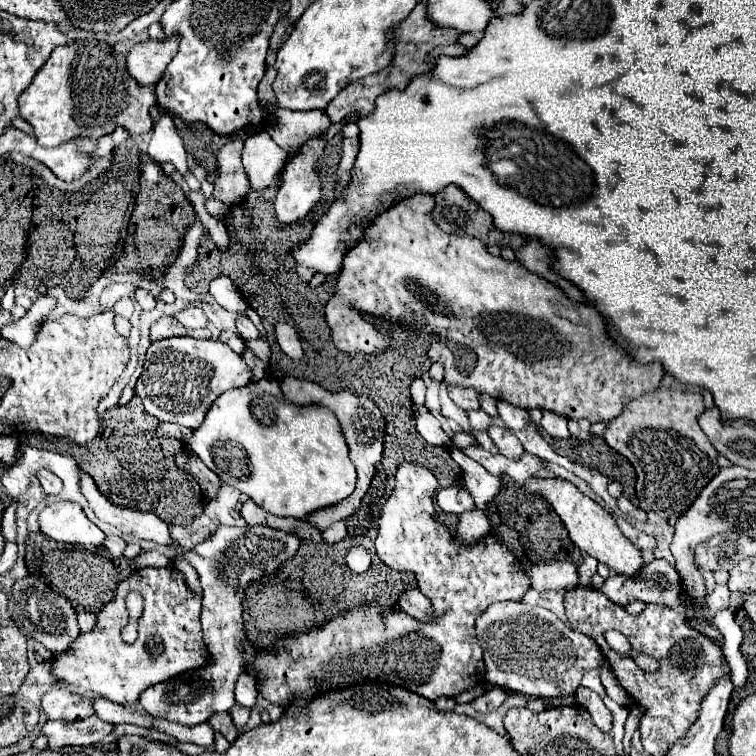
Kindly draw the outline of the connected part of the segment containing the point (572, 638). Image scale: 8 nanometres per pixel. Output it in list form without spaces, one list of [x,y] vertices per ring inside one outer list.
[[[505,606],[505,608],[489,608],[485,610],[475,622],[475,636],[483,648],[483,662],[485,662],[485,680],[501,686],[511,692],[521,692],[531,698],[555,698],[575,694],[581,684],[581,676],[587,670],[601,669],[605,662],[601,648],[585,634],[571,630],[565,626],[553,612],[541,606]]]

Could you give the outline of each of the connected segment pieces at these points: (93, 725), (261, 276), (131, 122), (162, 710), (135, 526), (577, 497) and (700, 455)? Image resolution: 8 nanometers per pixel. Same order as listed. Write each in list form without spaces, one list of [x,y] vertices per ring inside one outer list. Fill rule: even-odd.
[[[89,716],[77,722],[45,722],[43,736],[47,736],[51,750],[63,746],[91,746],[101,742],[113,732],[113,724],[103,722],[99,716]]]
[[[279,174],[275,176],[275,184],[265,188],[265,192],[253,192],[249,194],[241,204],[231,206],[227,214],[223,216],[225,228],[229,232],[229,246],[219,248],[213,240],[209,240],[209,234],[201,236],[199,248],[197,248],[197,266],[189,266],[185,286],[193,292],[207,292],[209,282],[223,276],[229,276],[233,284],[239,288],[239,292],[245,296],[249,306],[259,312],[267,332],[269,332],[269,344],[271,344],[271,360],[269,360],[269,372],[267,376],[273,380],[283,380],[287,376],[305,378],[311,382],[317,382],[329,392],[337,390],[353,390],[359,394],[367,394],[373,398],[383,412],[387,420],[387,434],[385,434],[385,450],[381,468],[385,470],[387,478],[395,476],[395,468],[401,462],[417,462],[421,466],[429,466],[429,470],[437,476],[439,488],[447,488],[453,482],[461,478],[461,468],[457,462],[453,462],[449,450],[445,446],[433,446],[415,430],[415,416],[411,412],[411,398],[409,398],[409,384],[415,376],[421,376],[429,370],[431,360],[427,356],[429,344],[435,336],[425,336],[423,332],[413,332],[407,326],[395,326],[389,322],[387,330],[393,338],[393,348],[389,352],[381,352],[381,356],[349,356],[347,352],[341,352],[335,348],[331,330],[325,320],[325,304],[335,292],[337,276],[329,276],[327,282],[323,282],[317,288],[311,288],[309,284],[301,284],[301,278],[297,274],[297,264],[291,256],[291,250],[299,244],[309,240],[311,230],[319,222],[321,214],[327,210],[327,202],[331,196],[323,196],[323,200],[317,204],[317,208],[307,216],[303,224],[281,224],[275,218],[273,212],[273,190],[279,188]],[[285,320],[295,326],[301,342],[305,358],[291,360],[287,358],[277,342],[275,342],[275,322]]]
[[[77,40],[75,44],[65,44],[53,50],[45,66],[35,74],[31,86],[19,96],[21,116],[35,128],[35,138],[41,146],[53,148],[71,138],[101,138],[111,134],[117,126],[129,130],[131,136],[139,136],[151,130],[153,122],[149,118],[149,108],[155,102],[155,86],[139,86],[127,72],[125,54],[113,50],[109,44],[99,40]]]
[[[221,526],[217,532],[195,546],[191,552],[183,552],[181,558],[191,562],[201,578],[203,588],[203,638],[211,654],[211,666],[187,672],[183,676],[165,680],[147,688],[141,694],[139,704],[155,718],[165,718],[185,726],[207,722],[213,714],[227,712],[235,704],[233,688],[243,672],[243,662],[253,660],[253,644],[243,630],[243,588],[251,580],[259,580],[263,574],[275,572],[285,560],[289,560],[301,544],[301,538],[291,532],[281,532],[269,526]]]
[[[81,472],[81,492],[91,504],[91,508],[97,512],[97,518],[127,532],[133,534],[135,538],[143,540],[153,540],[159,544],[171,544],[169,536],[169,526],[157,518],[155,514],[149,512],[139,512],[139,510],[129,510],[129,508],[119,508],[111,504],[95,486],[89,474]]]
[[[527,478],[527,482],[531,480],[531,494],[539,494],[543,496],[553,510],[559,514],[559,518],[563,520],[569,538],[573,540],[573,544],[587,552],[589,556],[597,558],[599,564],[609,566],[611,570],[615,570],[617,574],[623,576],[639,576],[639,572],[643,570],[645,562],[641,558],[641,550],[623,536],[623,532],[619,530],[619,526],[615,524],[615,520],[597,504],[593,502],[589,496],[585,496],[583,492],[579,492],[571,482],[555,478],[555,480],[537,480],[537,478]]]
[[[661,386],[625,404],[623,412],[613,422],[609,422],[603,438],[613,450],[623,454],[633,464],[637,472],[637,498],[639,498],[639,506],[645,512],[655,512],[661,518],[679,518],[693,504],[699,492],[719,472],[717,450],[713,448],[713,444],[697,424],[697,418],[703,410],[705,406],[701,394]]]

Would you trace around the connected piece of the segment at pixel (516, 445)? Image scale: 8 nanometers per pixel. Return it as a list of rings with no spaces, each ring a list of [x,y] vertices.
[[[491,426],[487,432],[489,432],[489,436],[495,440],[495,444],[497,444],[497,448],[501,450],[503,456],[507,456],[507,458],[511,458],[511,460],[517,460],[517,458],[521,458],[521,456],[525,454],[525,448],[523,448],[521,440],[519,440],[513,432],[509,432],[507,428]]]

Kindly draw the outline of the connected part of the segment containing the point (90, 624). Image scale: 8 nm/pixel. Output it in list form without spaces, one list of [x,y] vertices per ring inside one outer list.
[[[79,611],[77,614],[77,619],[82,632],[87,632],[94,629],[97,623],[95,613]]]

